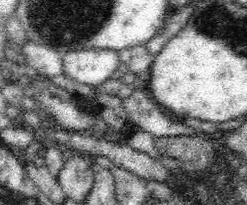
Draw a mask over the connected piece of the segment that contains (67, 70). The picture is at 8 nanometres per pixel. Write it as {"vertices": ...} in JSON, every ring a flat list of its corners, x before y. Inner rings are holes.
{"vertices":[[86,48,62,55,64,74,78,83,101,86,108,81,121,61,119,51]]}

